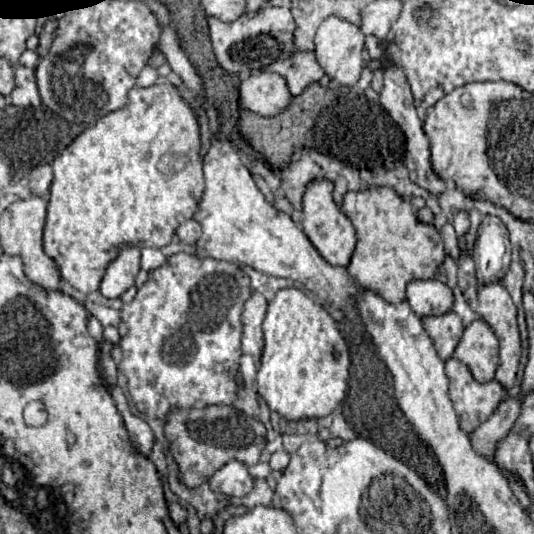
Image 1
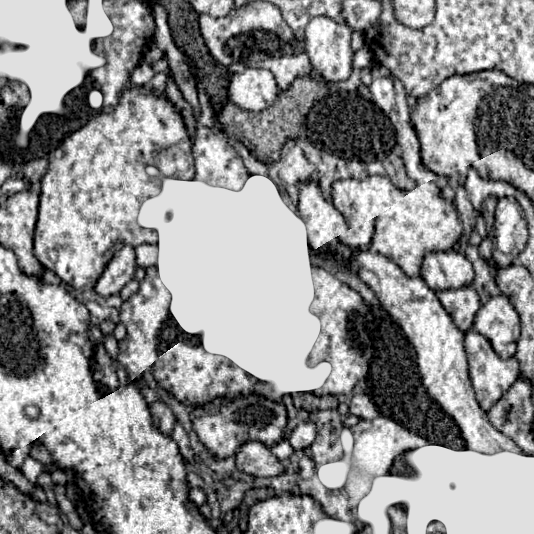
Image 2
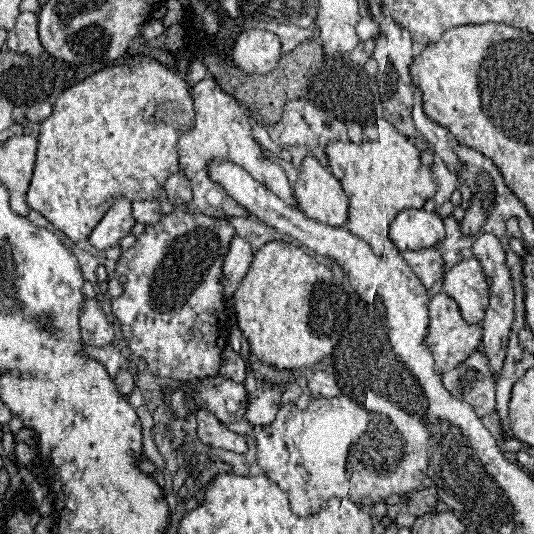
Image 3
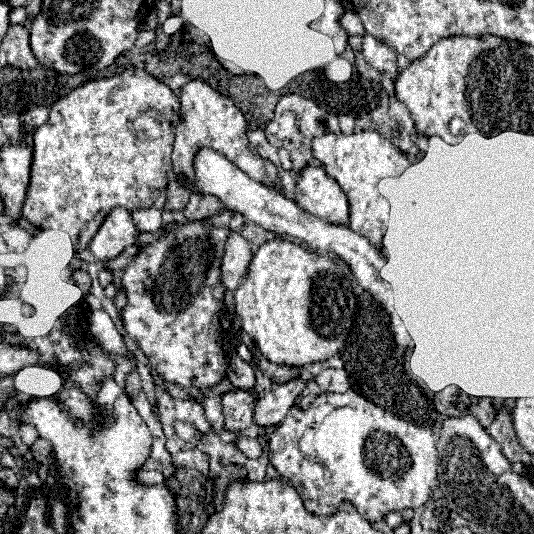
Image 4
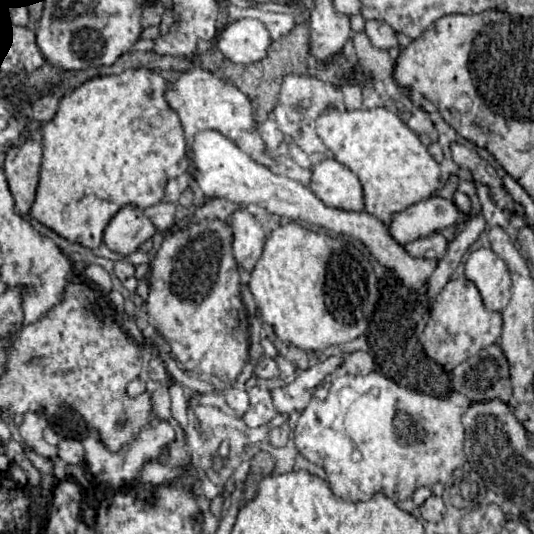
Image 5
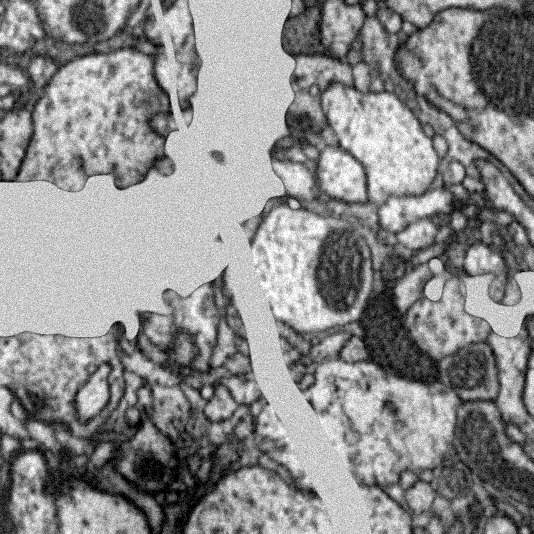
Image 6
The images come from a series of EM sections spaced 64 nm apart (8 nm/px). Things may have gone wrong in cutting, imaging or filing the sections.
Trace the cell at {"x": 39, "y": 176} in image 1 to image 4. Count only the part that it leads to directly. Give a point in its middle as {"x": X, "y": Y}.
{"x": 35, "y": 118}

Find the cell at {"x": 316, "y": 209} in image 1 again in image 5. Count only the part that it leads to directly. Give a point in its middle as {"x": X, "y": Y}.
{"x": 332, "y": 182}

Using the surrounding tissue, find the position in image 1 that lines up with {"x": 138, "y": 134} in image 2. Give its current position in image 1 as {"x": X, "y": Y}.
{"x": 146, "y": 138}

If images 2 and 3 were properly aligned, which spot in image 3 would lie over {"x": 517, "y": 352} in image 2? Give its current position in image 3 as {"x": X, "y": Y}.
{"x": 483, "y": 318}

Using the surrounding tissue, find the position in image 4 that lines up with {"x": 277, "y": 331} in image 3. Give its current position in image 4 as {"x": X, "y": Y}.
{"x": 282, "y": 330}

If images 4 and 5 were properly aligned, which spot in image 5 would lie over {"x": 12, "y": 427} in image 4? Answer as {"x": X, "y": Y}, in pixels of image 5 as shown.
{"x": 36, "y": 426}

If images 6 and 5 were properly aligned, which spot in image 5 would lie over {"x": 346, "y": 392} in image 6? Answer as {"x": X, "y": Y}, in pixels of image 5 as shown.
{"x": 355, "y": 407}

